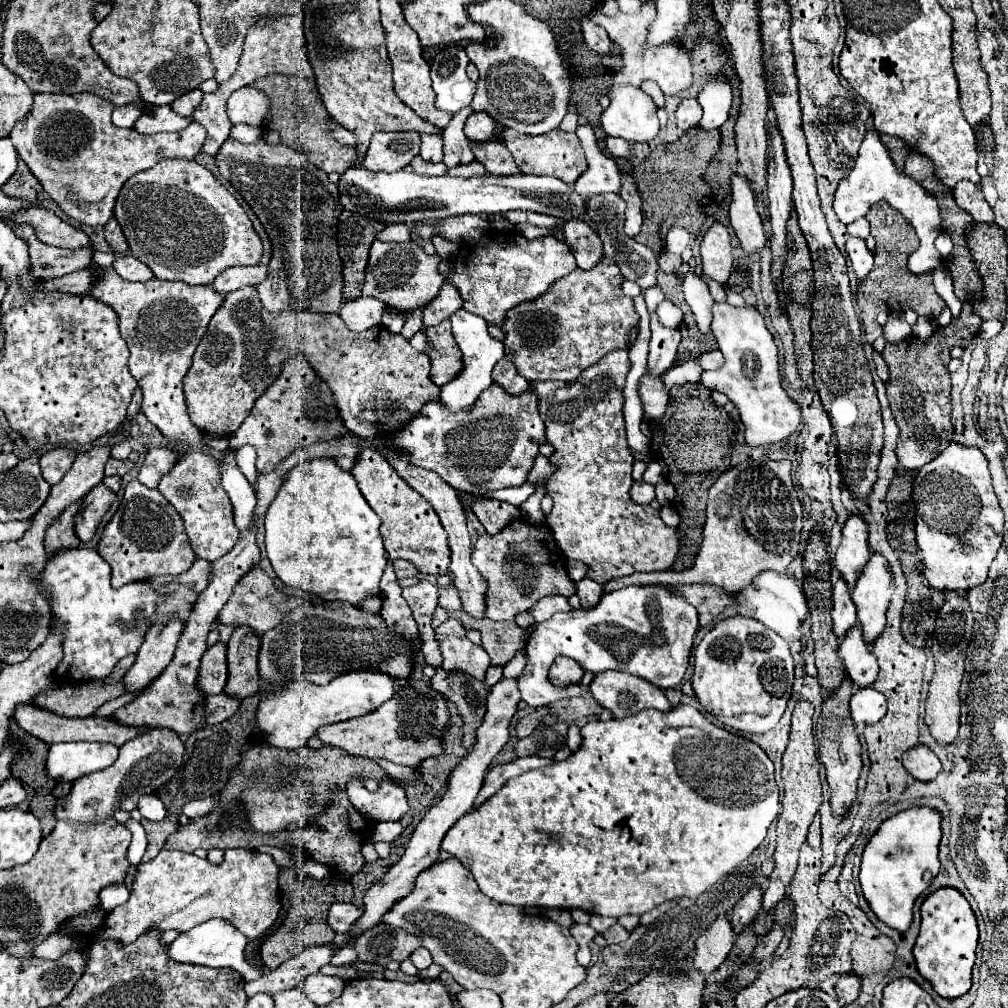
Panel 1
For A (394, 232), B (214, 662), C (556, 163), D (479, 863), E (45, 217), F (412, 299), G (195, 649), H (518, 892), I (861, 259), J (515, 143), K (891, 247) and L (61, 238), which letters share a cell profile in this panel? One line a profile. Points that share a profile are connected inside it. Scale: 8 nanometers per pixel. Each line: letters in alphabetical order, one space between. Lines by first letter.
A
B
C J
D H
E L
F
G
I
K

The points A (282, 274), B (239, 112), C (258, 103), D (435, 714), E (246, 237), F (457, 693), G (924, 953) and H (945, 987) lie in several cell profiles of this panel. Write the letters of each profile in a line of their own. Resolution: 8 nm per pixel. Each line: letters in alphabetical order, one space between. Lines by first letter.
A
B C
D
E
F
G H

